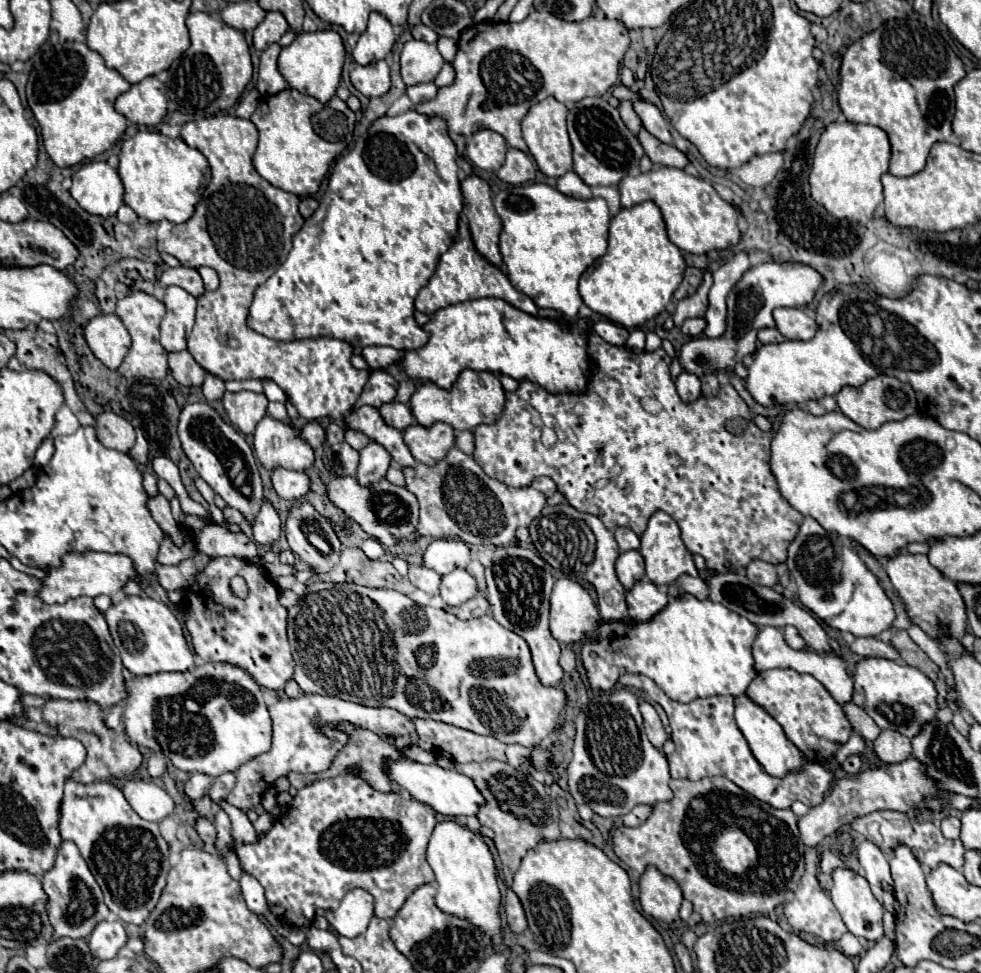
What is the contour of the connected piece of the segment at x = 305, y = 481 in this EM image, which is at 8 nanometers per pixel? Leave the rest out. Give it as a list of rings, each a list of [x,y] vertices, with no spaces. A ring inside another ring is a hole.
[[[274,468],[270,480],[278,496],[286,500],[300,500],[310,488],[310,478],[304,472],[296,472],[288,468]]]

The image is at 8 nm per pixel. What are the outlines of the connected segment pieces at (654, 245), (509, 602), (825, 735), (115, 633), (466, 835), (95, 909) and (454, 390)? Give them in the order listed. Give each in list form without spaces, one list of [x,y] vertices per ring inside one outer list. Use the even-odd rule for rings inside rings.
[[[654,202],[622,208],[610,220],[608,250],[580,278],[580,296],[588,308],[632,330],[658,316],[682,282],[686,262],[682,252],[668,240],[666,224]]]
[[[500,546],[492,554],[492,562],[486,568],[488,584],[488,602],[492,616],[504,628],[516,632],[526,640],[532,652],[536,674],[542,684],[559,687],[562,680],[562,668],[558,664],[560,644],[554,640],[548,628],[548,610],[550,610],[550,592],[554,588],[556,576],[552,566],[544,562],[536,552],[524,550],[522,546]]]
[[[794,670],[760,672],[748,686],[746,696],[762,706],[784,728],[786,738],[798,746],[808,762],[824,762],[850,738],[852,726],[846,720],[840,704],[810,674],[800,674]]]
[[[126,596],[118,604],[112,604],[104,616],[114,644],[120,650],[122,662],[134,676],[156,672],[186,672],[194,666],[194,656],[184,640],[182,624],[166,604],[148,596]]]
[[[454,820],[436,824],[428,842],[428,864],[436,874],[436,906],[446,914],[468,918],[478,926],[494,944],[502,940],[500,934],[500,890],[496,880],[496,864],[482,834],[460,826]]]
[[[62,842],[62,846],[58,848],[54,866],[46,874],[42,874],[40,880],[42,880],[44,894],[48,896],[48,920],[54,928],[52,940],[58,940],[64,936],[88,938],[90,932],[94,930],[94,926],[108,918],[110,910],[104,904],[102,890],[98,886],[98,882],[94,880],[92,872],[88,870],[84,858],[80,856],[80,850],[76,848],[76,844]]]
[[[464,370],[450,390],[442,390],[434,382],[420,384],[412,394],[410,408],[416,422],[422,426],[446,422],[454,430],[474,430],[480,424],[492,424],[492,420],[500,416],[500,412],[504,410],[504,388],[500,384],[500,378],[492,372]]]

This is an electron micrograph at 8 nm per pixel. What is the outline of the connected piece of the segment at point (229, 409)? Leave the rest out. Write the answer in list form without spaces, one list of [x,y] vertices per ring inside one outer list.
[[[248,390],[234,392],[234,394],[226,392],[222,402],[230,422],[244,434],[254,432],[256,424],[266,414],[266,406],[268,406],[268,400],[264,394],[256,394]]]

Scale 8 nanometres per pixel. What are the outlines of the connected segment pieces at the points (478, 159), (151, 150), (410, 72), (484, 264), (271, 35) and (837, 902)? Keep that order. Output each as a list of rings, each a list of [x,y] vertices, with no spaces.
[[[478,130],[466,142],[466,154],[474,166],[496,172],[504,164],[508,144],[506,140],[494,130]]]
[[[140,130],[122,142],[118,174],[124,184],[124,202],[150,222],[168,220],[172,224],[186,222],[200,200],[200,186],[208,172],[206,158],[184,144],[180,138],[168,138],[160,132]]]
[[[408,40],[400,54],[402,80],[406,86],[414,86],[420,82],[432,82],[440,72],[444,60],[434,44],[422,40]]]
[[[462,220],[460,222],[460,232],[454,240],[454,244],[448,248],[448,252],[444,252],[440,256],[440,262],[438,262],[438,268],[434,272],[434,276],[430,278],[430,282],[420,290],[420,294],[416,296],[416,310],[424,312],[424,314],[434,314],[446,306],[452,306],[452,304],[458,304],[458,302],[464,302],[464,300],[474,300],[474,298],[486,298],[486,296],[494,296],[494,298],[502,298],[506,302],[510,302],[512,306],[528,312],[528,314],[538,314],[538,308],[536,304],[526,296],[522,294],[512,282],[510,278],[494,264],[490,264],[474,246],[474,240],[470,236],[470,230],[468,230],[468,224]]]
[[[268,12],[266,18],[254,30],[254,46],[266,50],[270,44],[278,42],[280,36],[288,30],[288,22],[280,12]]]
[[[836,868],[832,872],[834,886],[830,890],[832,902],[840,912],[846,928],[866,940],[882,938],[884,906],[876,900],[868,880],[850,868]]]

